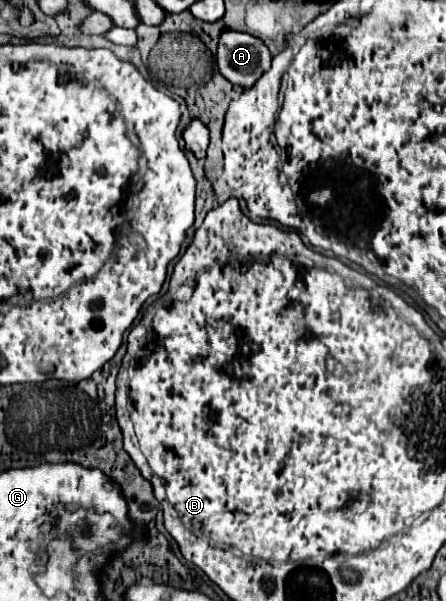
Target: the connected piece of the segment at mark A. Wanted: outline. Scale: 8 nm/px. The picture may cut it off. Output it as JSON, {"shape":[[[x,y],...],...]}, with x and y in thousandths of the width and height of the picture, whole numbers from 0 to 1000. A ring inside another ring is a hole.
{"shape":[[[509,50],[491,60],[487,116],[518,140],[558,146],[594,116],[603,116],[603,110],[608,90],[581,63],[522,50]]]}

